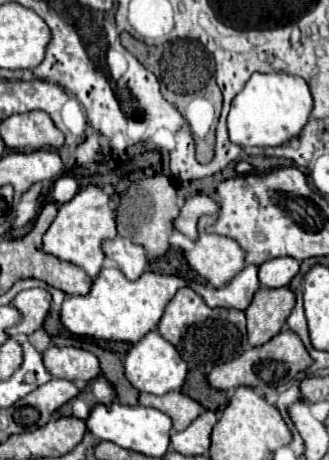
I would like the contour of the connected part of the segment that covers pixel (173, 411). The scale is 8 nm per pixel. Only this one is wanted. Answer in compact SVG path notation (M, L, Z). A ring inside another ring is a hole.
M142 392L138 398L138 404L156 408L156 410L168 414L172 418L174 430L184 430L202 412L202 406L182 392L168 392L164 396L154 396L154 394Z

